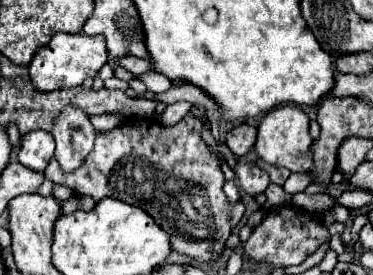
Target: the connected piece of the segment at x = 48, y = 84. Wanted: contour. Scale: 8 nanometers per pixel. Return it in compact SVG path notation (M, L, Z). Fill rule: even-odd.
M55 34L51 38L51 42L35 54L35 58L29 66L31 82L35 84L35 88L39 88L43 92L79 86L85 78L89 78L89 76L93 78L101 70L101 66L107 62L107 58L109 58L109 52L107 52L103 36Z

